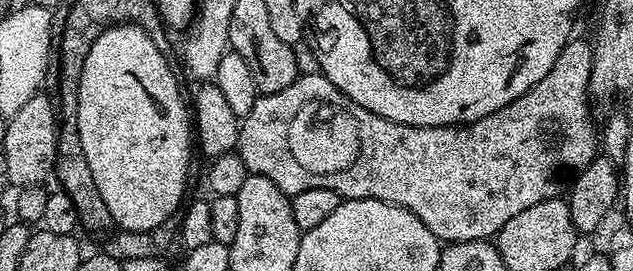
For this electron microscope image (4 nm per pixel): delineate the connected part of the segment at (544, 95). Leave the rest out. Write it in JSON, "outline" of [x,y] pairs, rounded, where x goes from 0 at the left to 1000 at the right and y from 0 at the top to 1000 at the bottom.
{"outline":[[[913,144],[897,151],[896,170],[886,188],[886,203],[880,203],[880,232],[874,232],[867,277],[861,277],[861,292],[855,292],[855,306],[848,306],[840,328],[829,336],[829,351],[818,358],[809,387],[791,395],[791,410],[779,410],[779,424],[766,424],[766,439],[742,446],[739,461],[705,461],[703,469],[659,469],[657,461],[621,454],[615,439],[608,439],[602,424],[589,424],[589,410],[577,410],[577,395],[558,380],[558,365],[551,365],[537,328],[526,321],[526,306],[520,306],[520,292],[510,280],[509,266],[480,266],[468,284],[463,306],[457,306],[457,321],[450,321],[450,336],[419,343],[406,358],[404,376],[400,380],[400,402],[393,410],[390,432],[382,435],[374,561],[378,583],[387,601],[392,642],[404,638],[422,661],[431,661],[431,675],[438,675],[438,690],[444,690],[444,705],[455,720],[474,712],[488,690],[520,690],[520,705],[532,705],[537,731],[542,734],[562,742],[581,727],[640,764],[648,786],[659,793],[659,808],[665,808],[665,823],[671,823],[671,838],[678,838],[678,852],[684,852],[684,867],[694,878],[695,893],[768,889],[787,867],[791,838],[798,838],[798,823],[804,823],[804,808],[810,808],[810,793],[823,793],[823,779],[831,779],[836,764],[842,764],[861,734],[885,723],[891,708],[899,657],[924,620],[943,576],[943,461],[934,450],[935,376],[930,369],[934,185],[935,170],[929,155],[926,166],[924,155],[913,151]]]}

